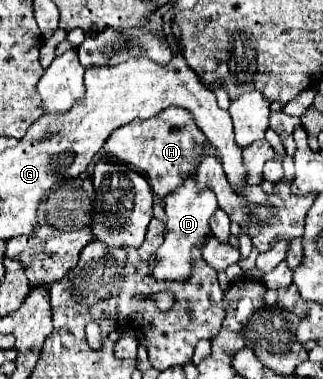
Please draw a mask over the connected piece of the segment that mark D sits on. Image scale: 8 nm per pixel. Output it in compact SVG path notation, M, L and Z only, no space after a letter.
M193 179L185 181L175 193L167 195L165 199L165 213L167 213L167 223L165 223L165 241L155 253L155 261L151 267L151 273L157 281L177 281L177 283L187 283L191 277L191 251L195 247L203 247L205 241L209 239L209 219L213 217L217 209L217 199L211 189L199 191L197 183Z

